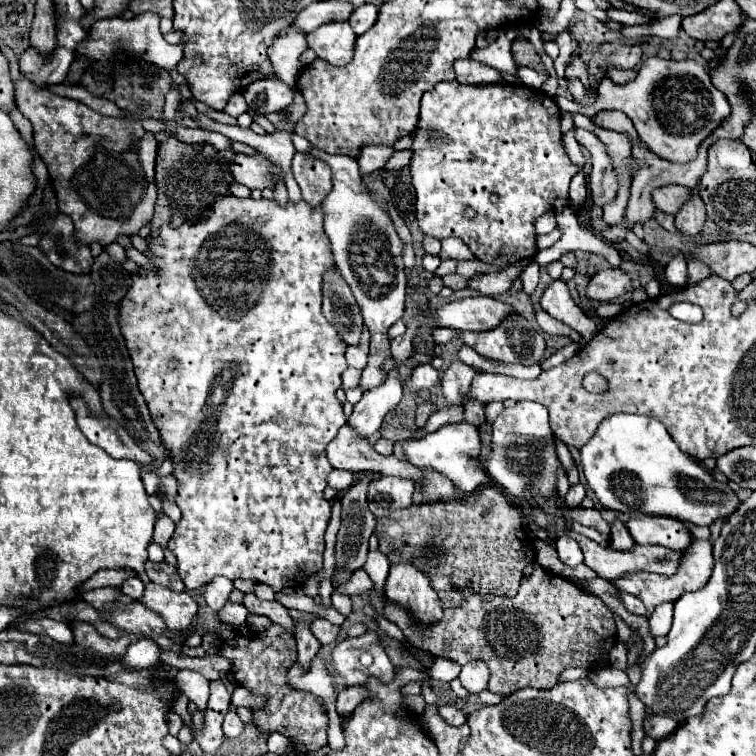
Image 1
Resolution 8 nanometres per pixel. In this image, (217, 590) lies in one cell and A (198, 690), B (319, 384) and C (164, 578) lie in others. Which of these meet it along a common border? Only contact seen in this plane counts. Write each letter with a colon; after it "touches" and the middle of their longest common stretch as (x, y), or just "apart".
A: apart
B: touches (219, 575)
C: apart

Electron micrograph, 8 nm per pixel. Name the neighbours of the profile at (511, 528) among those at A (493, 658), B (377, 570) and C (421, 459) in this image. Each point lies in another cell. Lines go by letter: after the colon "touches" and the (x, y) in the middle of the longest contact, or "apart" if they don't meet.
A: touches (485, 596)
B: touches (384, 555)
C: touches (476, 490)

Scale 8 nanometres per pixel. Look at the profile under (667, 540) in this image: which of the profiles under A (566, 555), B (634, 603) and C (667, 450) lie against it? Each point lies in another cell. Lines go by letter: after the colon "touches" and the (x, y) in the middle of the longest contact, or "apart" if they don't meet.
A: apart
B: apart
C: touches (663, 515)

